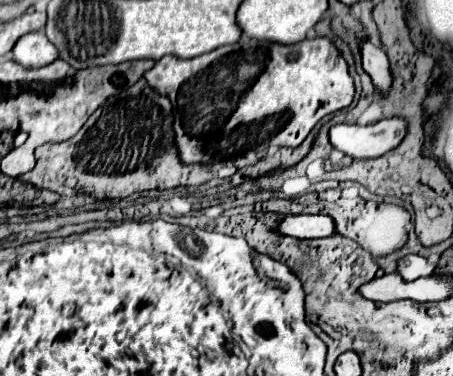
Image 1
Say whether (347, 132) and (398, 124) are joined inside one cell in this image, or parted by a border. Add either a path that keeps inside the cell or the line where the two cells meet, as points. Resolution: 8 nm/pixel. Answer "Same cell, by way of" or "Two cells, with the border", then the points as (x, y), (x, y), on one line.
Same cell, by way of (383, 139)

